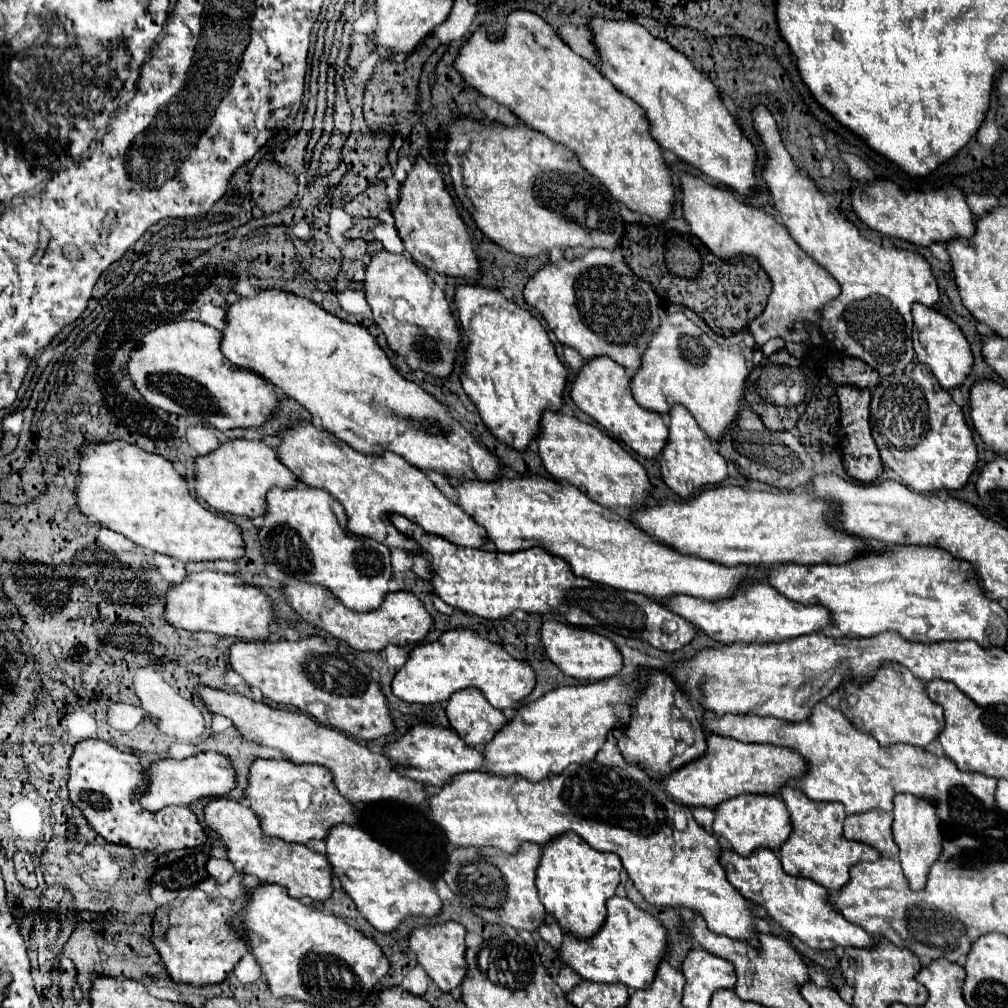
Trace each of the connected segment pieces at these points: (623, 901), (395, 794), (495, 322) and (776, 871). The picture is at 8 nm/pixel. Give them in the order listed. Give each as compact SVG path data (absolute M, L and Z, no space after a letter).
M614 896L606 902L606 908L608 908L606 922L594 938L578 940L572 936L564 936L560 958L584 980L604 984L622 982L634 990L644 990L654 980L656 968L666 956L668 932L658 918L654 918L650 912L640 910L628 898Z
M206 686L198 688L200 698L212 710L214 714L226 716L234 722L234 726L240 730L240 734L252 742L258 742L268 748L278 748L282 750L292 762L298 764L320 764L328 768L334 774L334 784L340 790L344 798L350 802L402 802L402 804L412 804L412 806L422 806L426 802L426 792L420 782L414 782L406 776L402 776L396 770L396 762L388 760L384 754L374 754L348 734L340 730L332 730L328 726L322 726L314 722L306 714L298 712L286 712L286 710L276 710L270 708L264 702L254 702L242 694L232 694L232 692L222 692L222 690L212 690Z
M458 286L456 290L456 306L460 314L460 326L466 342L466 364L460 376L464 392L476 404L476 410L486 424L486 428L510 448L524 452L532 440L538 438L538 426L542 414L546 410L560 412L562 410L562 396L568 380L568 370L558 360L554 346L542 328L542 324L524 308L514 302L508 302L502 292L482 288L482 286Z
M766 848L756 850L752 856L744 858L738 856L732 850L724 850L722 858L720 858L730 884L748 900L764 906L768 910L768 914L782 926L786 928L790 934L794 934L796 938L800 938L804 944L808 944L814 950L834 950L836 946L848 948L848 946L856 946L856 948L872 948L874 946L874 938L860 926L848 922L830 902L830 892L808 880L808 878L796 878L790 876L782 870L780 858Z

